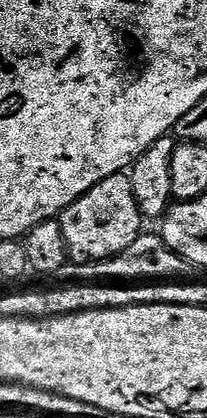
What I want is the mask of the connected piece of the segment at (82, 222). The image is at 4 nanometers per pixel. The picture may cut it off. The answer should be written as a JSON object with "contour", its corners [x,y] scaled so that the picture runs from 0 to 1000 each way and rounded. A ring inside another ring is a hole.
{"contour":[[[585,414],[512,423],[454,452],[435,452],[357,490],[338,490],[280,519],[300,538],[300,567],[319,567],[333,612],[391,629],[469,629],[498,620],[541,620],[614,591],[657,591],[657,569],[676,562],[686,517],[667,481],[647,481],[647,452],[618,419]]]}

